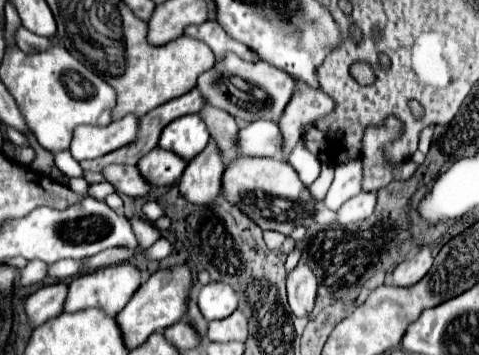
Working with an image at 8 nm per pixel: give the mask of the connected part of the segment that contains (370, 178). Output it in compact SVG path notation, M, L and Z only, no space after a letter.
M387 117L381 125L365 127L363 131L363 191L377 191L391 181L409 179L417 163L407 159L399 165L389 163L385 149L391 141L399 139L403 133L403 123L397 117Z

